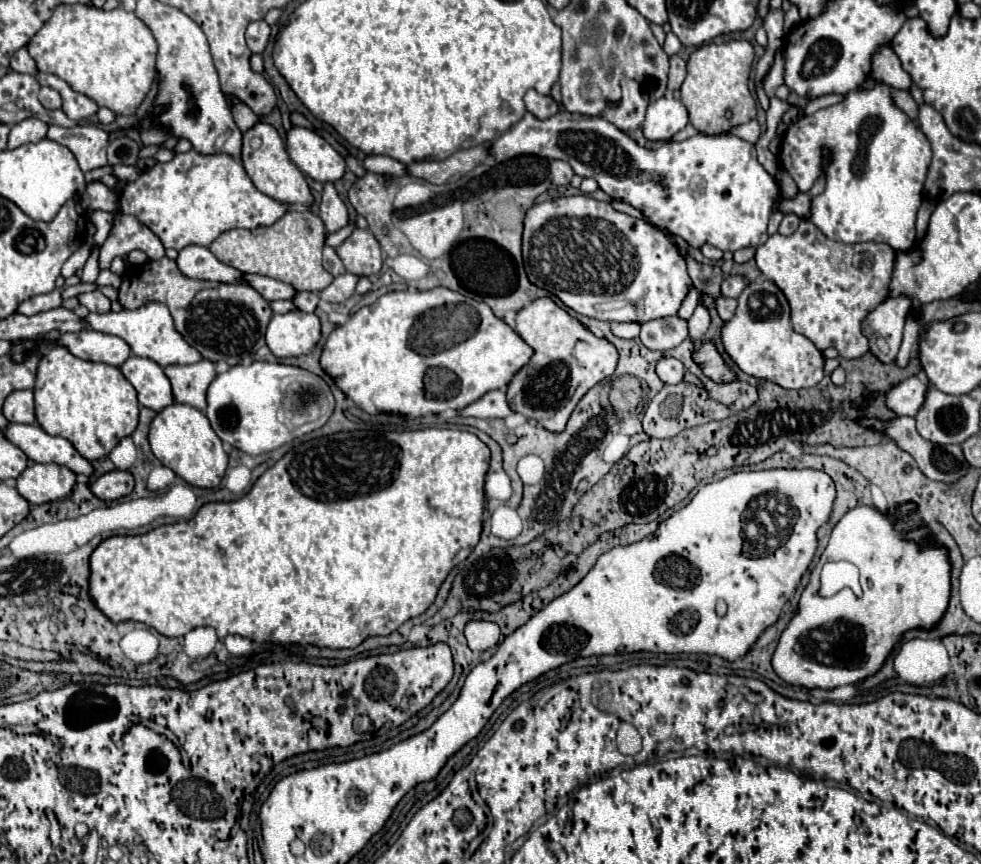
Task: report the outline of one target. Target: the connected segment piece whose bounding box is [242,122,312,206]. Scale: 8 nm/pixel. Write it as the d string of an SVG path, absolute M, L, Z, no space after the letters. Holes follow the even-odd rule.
M258 122L254 124L250 130L246 130L242 134L242 166L246 170L246 174L250 176L250 180L254 182L254 186L272 196L278 202L284 204L304 204L310 206L312 202L312 194L310 188L306 184L304 174L292 164L292 160L288 158L288 152L284 148L284 140L280 138L280 134L276 132L276 128L272 124L266 122ZM252 140L260 140L260 146L254 146Z

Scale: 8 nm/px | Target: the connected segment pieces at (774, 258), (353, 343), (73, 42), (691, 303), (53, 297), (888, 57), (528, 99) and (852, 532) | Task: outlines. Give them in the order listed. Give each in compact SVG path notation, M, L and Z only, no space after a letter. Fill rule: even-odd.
M802 220L794 234L774 234L766 244L756 248L760 272L772 280L790 302L792 328L806 336L818 350L834 346L846 360L860 358L868 352L860 322L874 306L886 300L886 284L890 282L894 256L896 252L884 242L838 244L828 240L810 220Z
M440 286L426 292L388 292L374 304L362 306L354 316L350 316L348 322L336 326L326 338L320 366L336 382L336 386L364 412L392 412L416 418L424 416L426 412L442 412L448 408L460 410L478 400L488 390L504 390L514 372L518 372L518 368L522 368L532 354L532 348L508 324L504 324L504 320L496 318L486 304ZM428 366L452 370L460 378L458 396L442 402L426 400L422 378Z
M92 4L58 6L52 18L34 34L26 48L40 72L60 76L72 90L92 98L98 106L110 108L114 114L134 114L156 78L156 40L148 26L134 12L126 12L124 8L106 12Z
M692 288L690 290L690 294L686 296L686 300L682 302L682 306L680 306L680 310L678 310L678 318L684 318L684 320L688 320L690 316L692 316L692 312L694 312L694 308L698 306L698 290L696 288Z
M56 288L50 294L34 296L34 298L26 300L26 304L20 304L18 306L18 312L20 314L26 314L26 316L32 316L32 314L38 314L38 312L46 312L47 310L52 310L52 308L60 308L62 306L60 292L62 292L62 288Z
M890 44L880 46L872 56L872 72L870 76L876 82L884 82L896 90L910 90L912 76L902 68L898 56L890 48Z
M528 90L526 96L524 96L524 102L526 102L528 112L532 112L534 116L538 116L540 120L554 116L560 110L560 106L556 104L556 100L552 96L538 94L536 90Z
M858 506L834 526L820 564L812 570L810 582L798 600L798 610L780 636L772 668L784 682L808 690L854 684L884 666L904 632L912 628L930 630L946 612L948 598L950 564L946 550L938 546L922 550L894 530L894 518L882 516L870 506ZM826 558L848 560L858 566L862 598L856 598L848 588L830 598L814 596L820 566Z

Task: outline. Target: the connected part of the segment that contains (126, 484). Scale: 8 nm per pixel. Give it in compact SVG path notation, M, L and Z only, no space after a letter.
M112 470L102 474L96 482L90 484L90 490L100 500L118 500L122 496L128 496L134 488L134 478L128 470Z

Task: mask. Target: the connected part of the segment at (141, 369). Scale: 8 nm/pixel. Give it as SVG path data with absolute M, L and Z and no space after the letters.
M130 356L120 366L120 370L124 378L136 388L138 402L142 406L160 412L162 408L174 402L170 382L164 376L164 370L156 362L140 356Z

